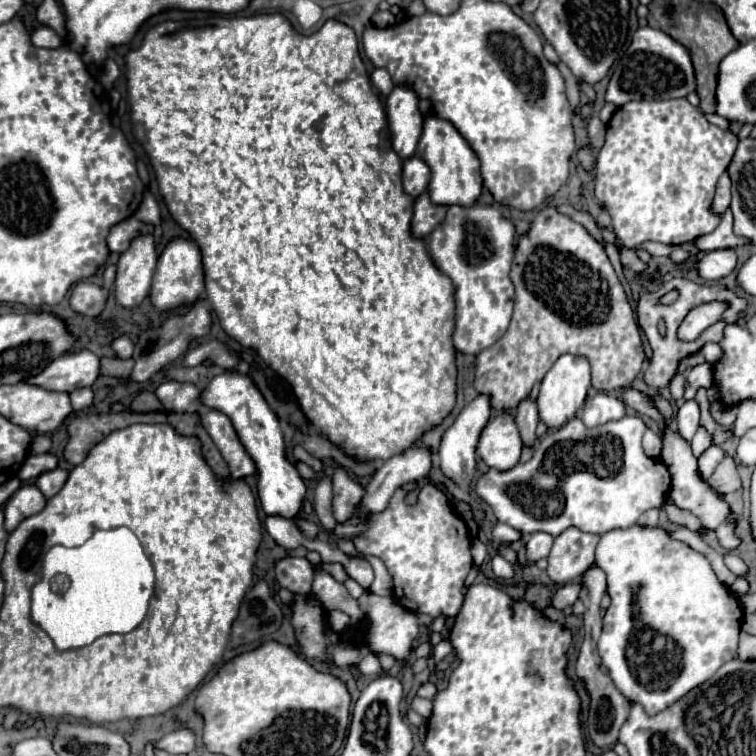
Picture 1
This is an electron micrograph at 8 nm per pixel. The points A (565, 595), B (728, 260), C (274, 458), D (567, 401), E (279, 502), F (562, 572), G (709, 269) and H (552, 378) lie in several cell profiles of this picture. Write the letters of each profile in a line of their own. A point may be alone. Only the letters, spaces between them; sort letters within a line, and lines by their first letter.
A
B G
C E
D H
F

